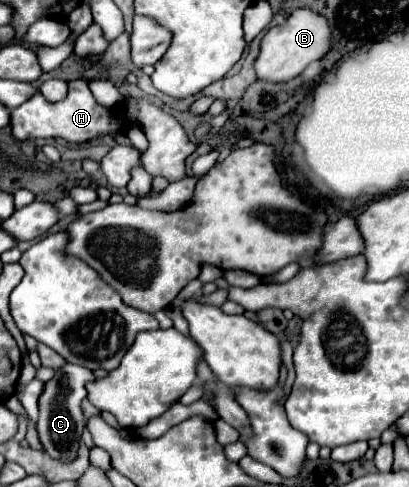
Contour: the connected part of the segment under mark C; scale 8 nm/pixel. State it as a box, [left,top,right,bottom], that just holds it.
[37,364,93,462]

